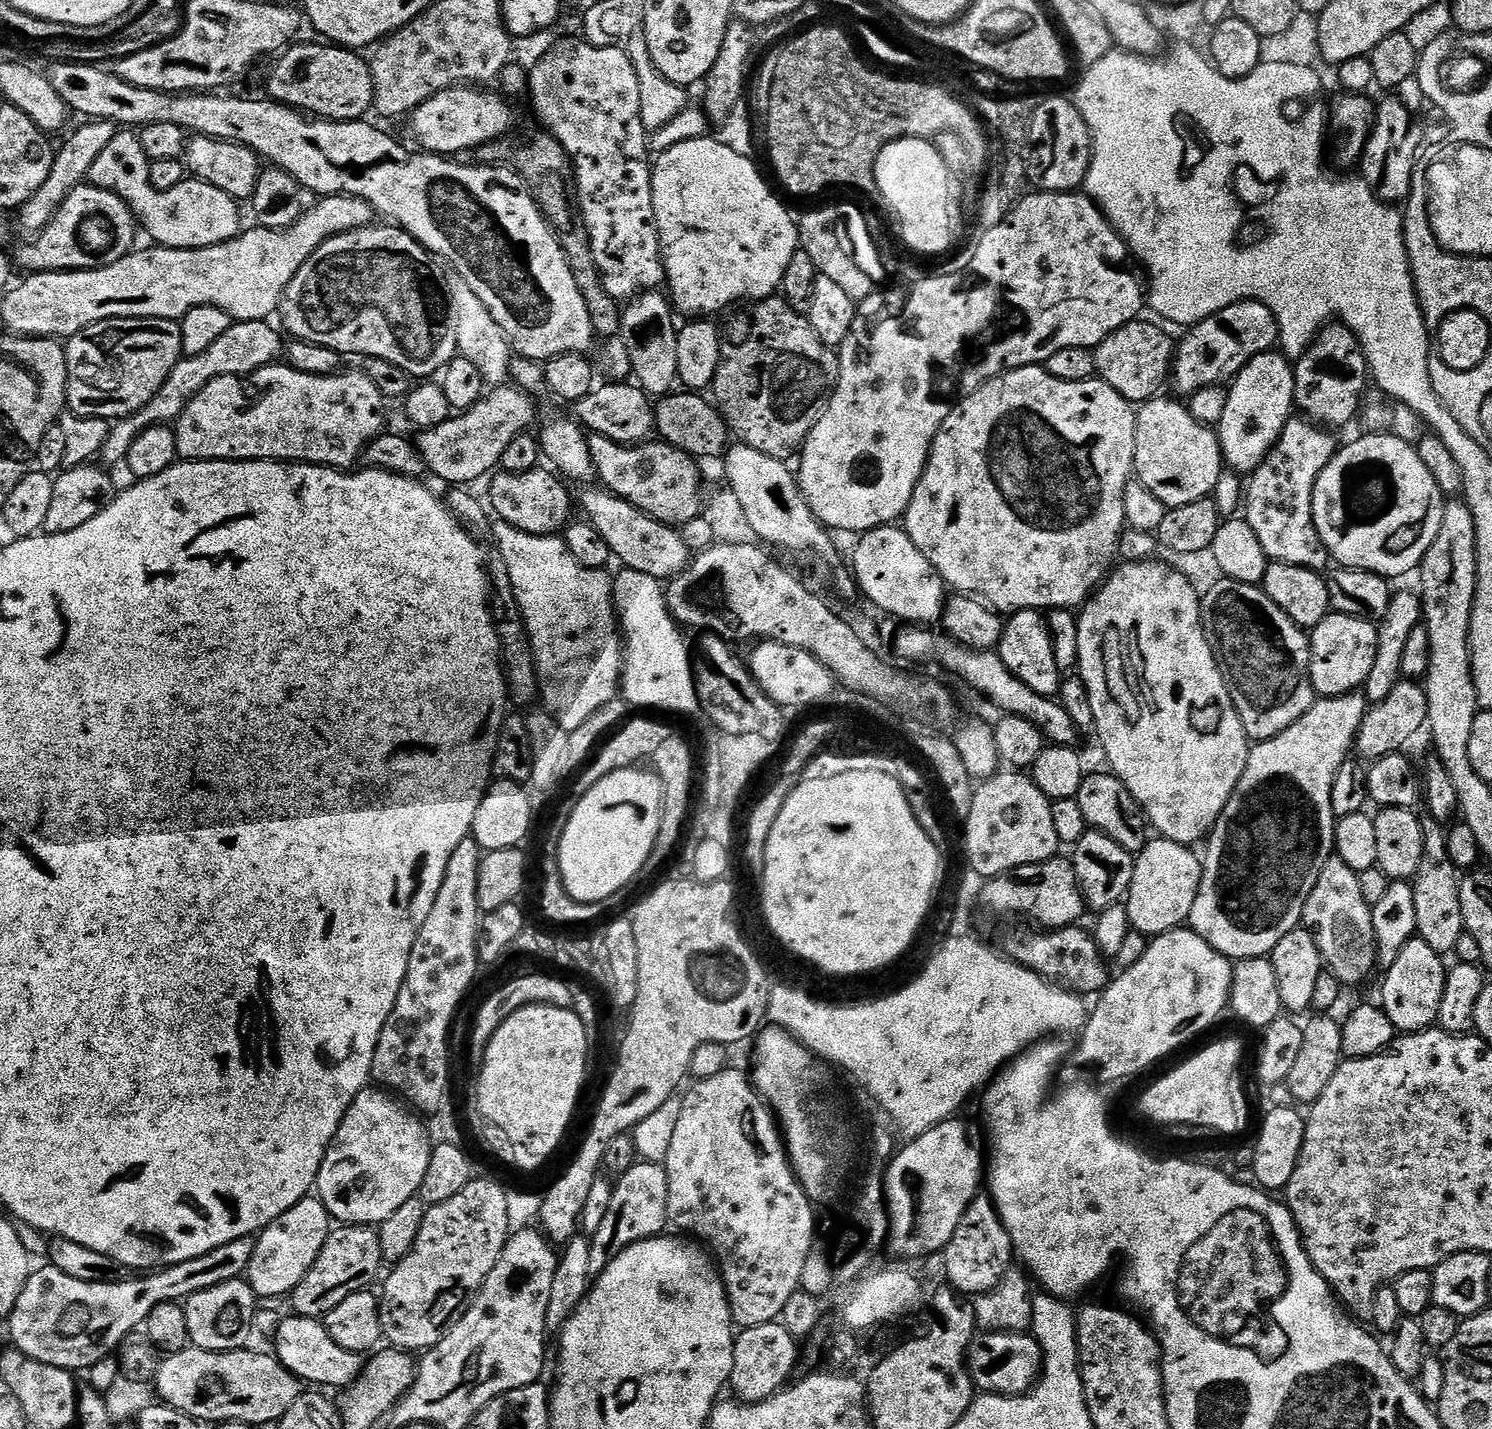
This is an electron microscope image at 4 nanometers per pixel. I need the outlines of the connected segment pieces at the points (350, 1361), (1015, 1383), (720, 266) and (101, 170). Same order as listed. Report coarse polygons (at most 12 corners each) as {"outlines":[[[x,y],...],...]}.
{"outlines":[[[288,1314],[274,1355],[301,1382],[343,1390],[365,1365],[319,1319]],[[985,1332],[968,1348],[981,1393],[1023,1396],[1040,1379],[1035,1336]],[[711,135],[652,164],[675,311],[767,299],[800,229]],[[120,130],[87,179],[127,202],[161,248],[240,235],[241,205],[195,178],[159,192]]]}

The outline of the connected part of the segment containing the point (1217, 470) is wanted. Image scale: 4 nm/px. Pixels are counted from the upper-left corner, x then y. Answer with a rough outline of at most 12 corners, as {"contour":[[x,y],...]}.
{"contour":[[1187,403],[1136,414],[1135,479],[1168,509],[1207,500],[1220,437]]}

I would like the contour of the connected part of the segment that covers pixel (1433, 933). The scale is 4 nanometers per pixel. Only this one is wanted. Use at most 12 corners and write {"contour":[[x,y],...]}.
{"contour":[[1421,821],[1417,935],[1440,955],[1464,932],[1445,827]]}

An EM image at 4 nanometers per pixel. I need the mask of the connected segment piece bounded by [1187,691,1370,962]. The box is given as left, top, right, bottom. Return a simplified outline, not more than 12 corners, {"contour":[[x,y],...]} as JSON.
{"contour":[[1369,701],[1249,751],[1187,923],[1235,962],[1301,927]]}

